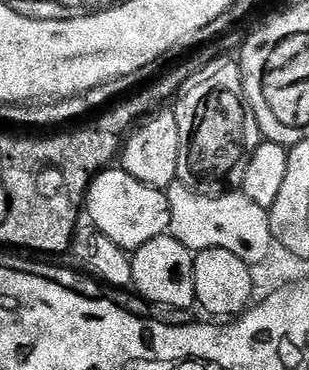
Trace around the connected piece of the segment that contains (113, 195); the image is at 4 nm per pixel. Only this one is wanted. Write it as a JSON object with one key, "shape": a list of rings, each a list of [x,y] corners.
{"shape":[[[124,169],[113,170],[103,170],[94,177],[85,196],[84,210],[115,245],[132,253],[147,241],[168,232],[169,196],[162,188],[143,185],[143,181],[131,177]]]}

